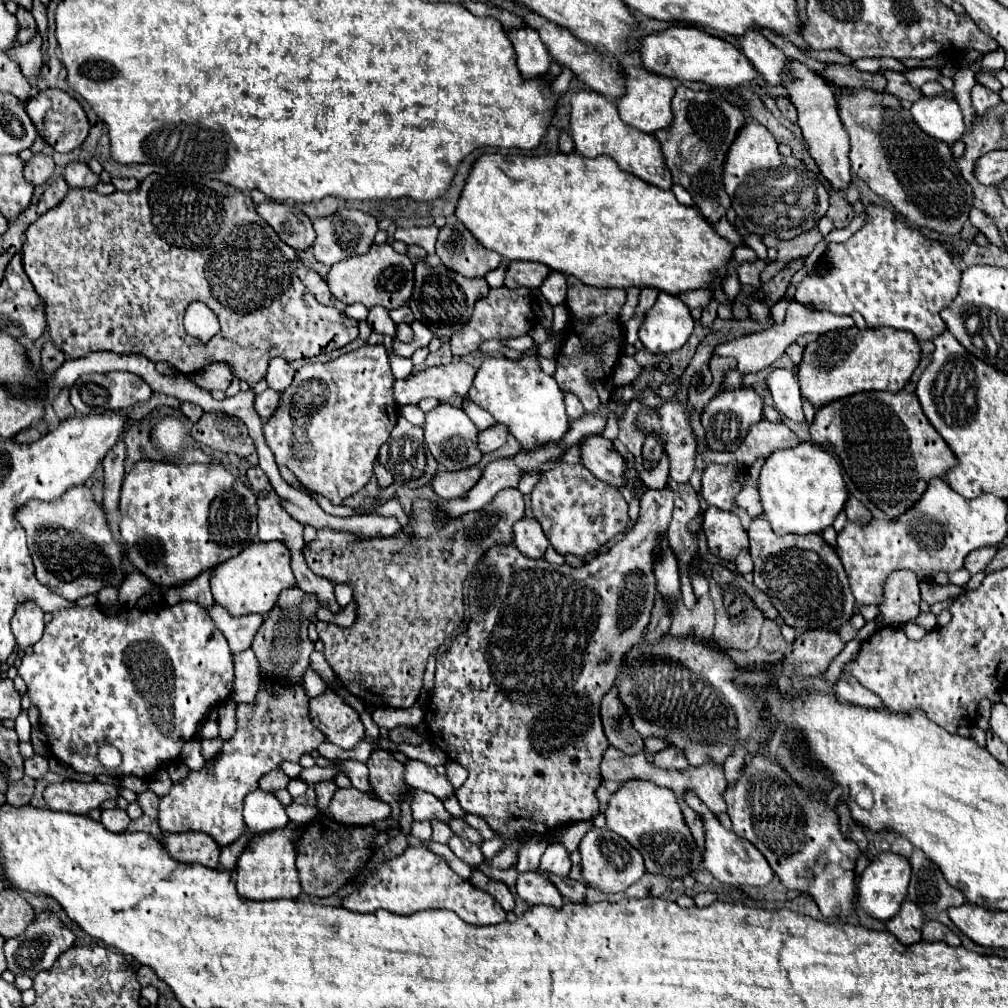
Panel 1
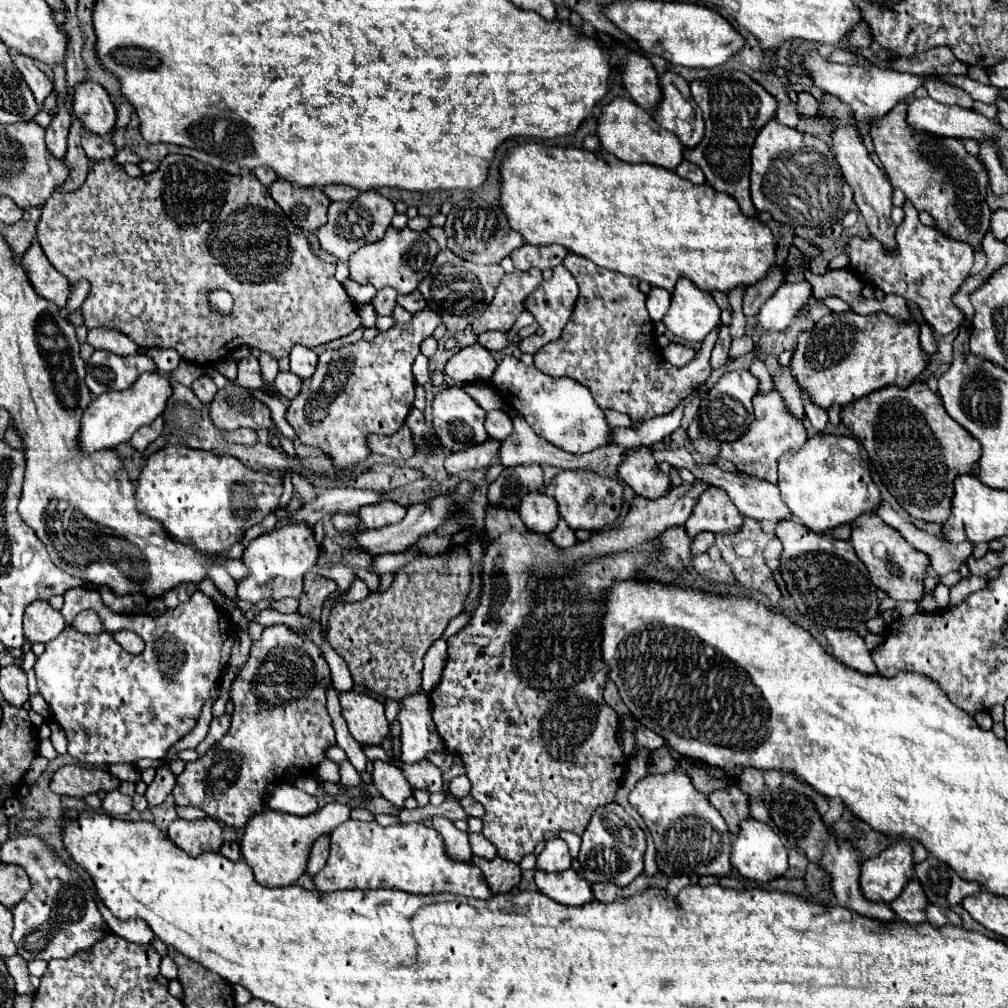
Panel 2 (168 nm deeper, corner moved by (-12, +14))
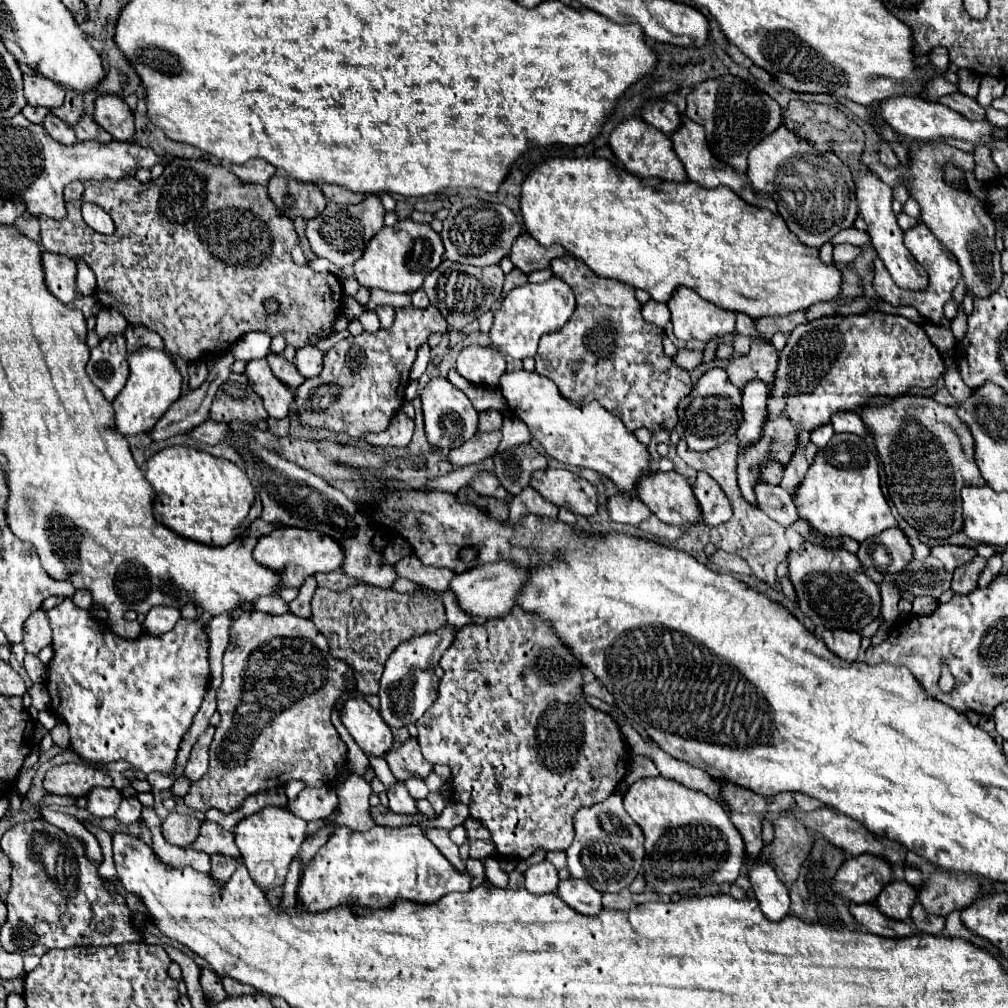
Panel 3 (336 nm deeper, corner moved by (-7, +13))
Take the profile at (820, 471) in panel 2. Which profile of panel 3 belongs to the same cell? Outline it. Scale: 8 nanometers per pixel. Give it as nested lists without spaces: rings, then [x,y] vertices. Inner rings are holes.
[[[835,434],[831,442],[817,452],[803,484],[797,488],[795,506],[799,516],[823,536],[847,536],[857,542],[897,526],[881,492],[879,464],[879,454],[869,438],[865,440],[857,434]]]

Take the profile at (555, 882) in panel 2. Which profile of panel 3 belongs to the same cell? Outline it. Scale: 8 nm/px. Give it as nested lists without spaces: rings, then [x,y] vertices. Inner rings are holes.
[[[567,878],[559,882],[559,896],[579,914],[597,916],[603,910],[601,896],[589,882],[579,882],[577,878]]]

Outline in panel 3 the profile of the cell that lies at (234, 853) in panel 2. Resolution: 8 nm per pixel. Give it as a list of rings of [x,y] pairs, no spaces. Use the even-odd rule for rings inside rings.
[[[213,854],[213,856],[211,856],[211,866],[213,866],[211,876],[213,876],[217,882],[227,882],[227,878],[231,878],[231,874],[233,874],[235,868],[237,868],[237,860],[227,858],[227,856],[223,856],[223,854]]]

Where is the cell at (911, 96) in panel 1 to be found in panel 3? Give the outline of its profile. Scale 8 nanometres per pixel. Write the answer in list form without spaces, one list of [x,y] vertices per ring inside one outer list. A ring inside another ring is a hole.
[[[961,92],[943,96],[943,98],[939,98],[939,102],[945,104],[945,106],[949,106],[951,110],[963,114],[963,116],[969,118],[969,120],[985,120],[985,118],[987,118],[987,116],[985,116],[985,108],[981,108],[981,106],[977,104],[977,100],[965,96],[965,94],[961,94]]]

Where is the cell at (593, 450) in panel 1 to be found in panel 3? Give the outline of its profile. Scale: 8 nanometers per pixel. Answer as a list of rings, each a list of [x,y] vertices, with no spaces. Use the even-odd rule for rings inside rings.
[[[655,472],[651,478],[639,480],[639,500],[651,508],[651,512],[665,524],[675,526],[695,526],[701,522],[699,504],[693,494],[691,484],[679,472]]]

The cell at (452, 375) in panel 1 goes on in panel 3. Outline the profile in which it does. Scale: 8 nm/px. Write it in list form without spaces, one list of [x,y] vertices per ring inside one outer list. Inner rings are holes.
[[[467,346],[457,356],[457,372],[477,386],[497,386],[505,370],[505,356],[493,348]]]

